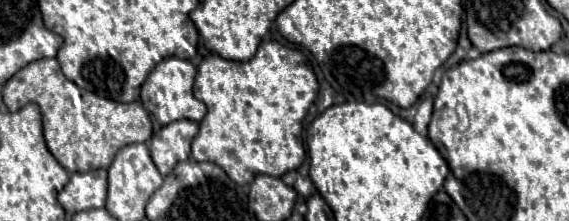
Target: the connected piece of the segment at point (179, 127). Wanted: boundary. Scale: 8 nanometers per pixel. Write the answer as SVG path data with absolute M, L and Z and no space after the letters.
M183 119L161 127L151 137L149 151L163 177L169 175L179 161L189 159L191 139L197 135L197 131L199 131L199 123Z

